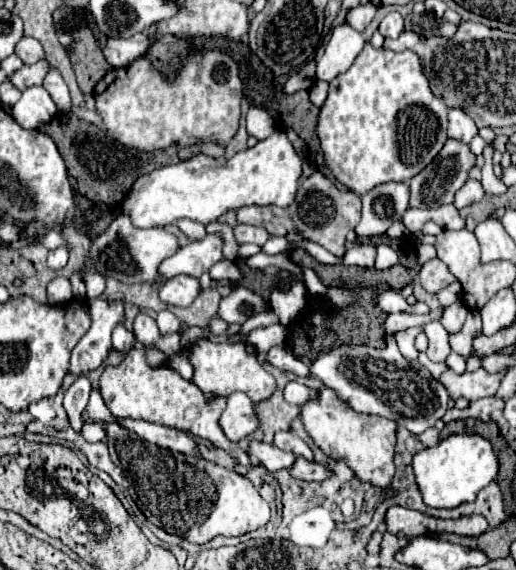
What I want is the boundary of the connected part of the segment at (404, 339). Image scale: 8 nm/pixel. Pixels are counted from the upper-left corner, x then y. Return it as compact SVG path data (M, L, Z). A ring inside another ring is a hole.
M412 327L395 334L395 340L400 353L410 360L416 360L419 352L415 348L415 338L420 332L423 332L423 327Z

